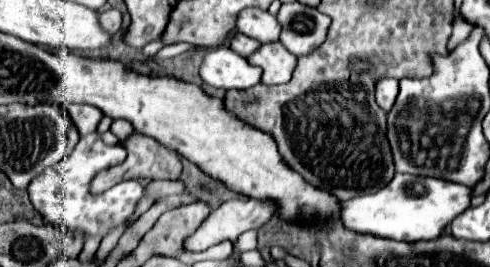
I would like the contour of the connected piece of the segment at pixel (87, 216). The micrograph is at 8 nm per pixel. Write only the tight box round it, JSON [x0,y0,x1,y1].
[29,106,143,236]

